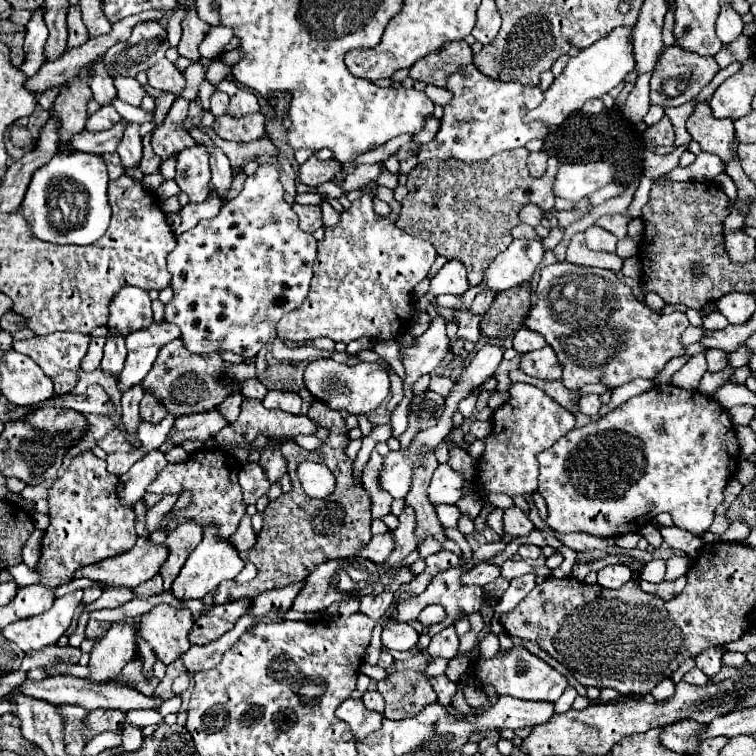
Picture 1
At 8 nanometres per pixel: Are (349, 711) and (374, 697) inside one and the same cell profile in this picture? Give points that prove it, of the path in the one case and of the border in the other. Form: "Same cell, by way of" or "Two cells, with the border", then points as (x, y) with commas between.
Two cells, with the border (362, 699), (362, 702), (364, 703), (364, 706), (366, 706), (366, 708), (369, 708), (371, 711), (383, 713)

